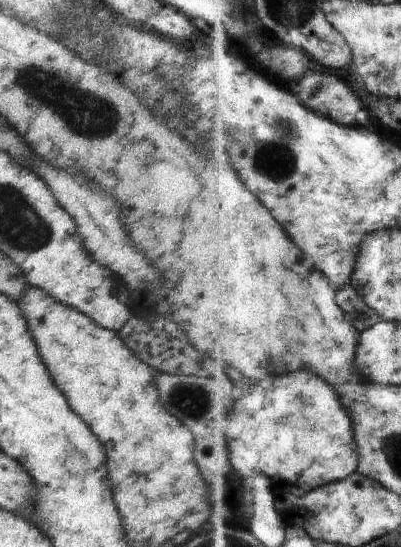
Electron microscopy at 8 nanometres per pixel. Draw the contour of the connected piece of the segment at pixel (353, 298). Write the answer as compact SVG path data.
M351 284L338 290L337 299L348 318L356 323L356 327L361 332L384 321L383 317L367 304L364 296L361 296L361 293Z

